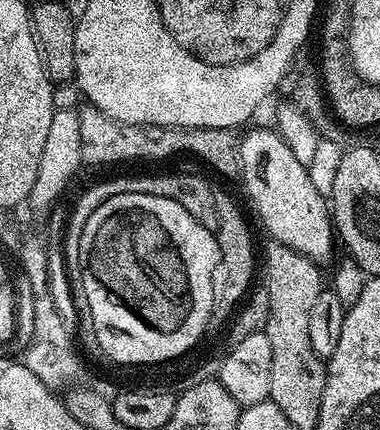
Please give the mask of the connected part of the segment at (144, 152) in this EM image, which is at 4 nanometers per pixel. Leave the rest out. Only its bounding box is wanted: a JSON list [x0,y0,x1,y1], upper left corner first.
[78,102,238,172]

